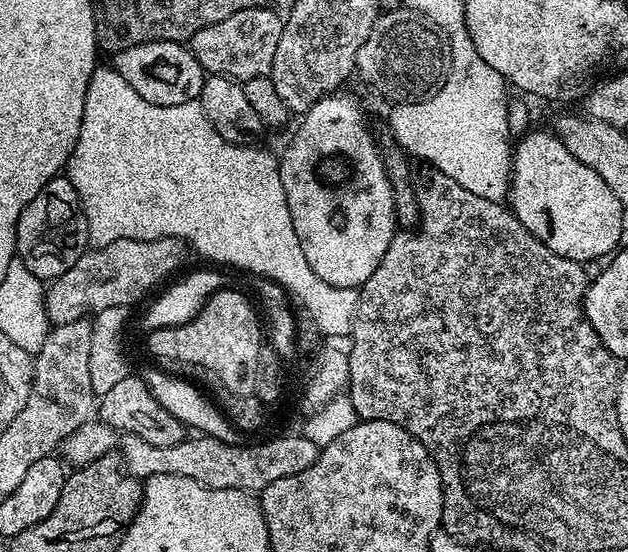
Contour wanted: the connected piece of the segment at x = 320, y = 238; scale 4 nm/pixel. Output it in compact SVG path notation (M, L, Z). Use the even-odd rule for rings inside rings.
M339 91L329 94L318 100L307 113L301 114L298 130L295 128L290 134L290 140L285 142L283 153L280 153L278 166L280 167L280 183L284 183L284 195L288 199L288 211L292 215L292 227L296 227L296 239L300 239L300 247L304 251L304 259L308 259L308 267L324 283L332 283L332 287L341 289L358 289L366 282L368 275L380 267L380 259L384 259L384 251L388 251L388 243L392 243L396 232L396 222L394 220L394 188L390 185L390 180L386 174L386 168L382 162L382 155L378 147L375 134L370 133L366 126L366 117L362 114L362 109L358 106L358 101L354 97L349 97L346 91Z

